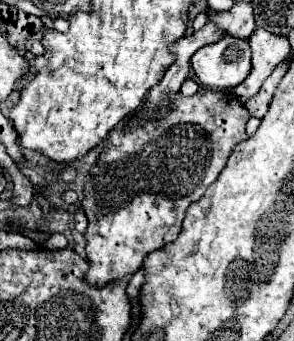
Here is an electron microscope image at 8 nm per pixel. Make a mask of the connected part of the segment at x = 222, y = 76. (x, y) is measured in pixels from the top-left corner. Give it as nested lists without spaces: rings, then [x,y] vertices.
[[[224,35],[218,43],[198,49],[192,69],[200,85],[210,89],[234,89],[250,75],[250,45],[246,39]]]

